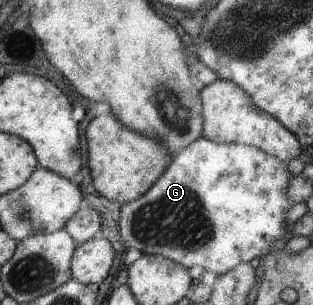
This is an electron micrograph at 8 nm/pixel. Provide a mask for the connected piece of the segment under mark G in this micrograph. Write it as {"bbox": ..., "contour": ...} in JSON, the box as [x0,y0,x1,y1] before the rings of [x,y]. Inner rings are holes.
{"bbox":[120,137,292,275],"contour":[[[199,137],[193,140],[187,147],[175,151],[171,155],[171,159],[163,173],[145,195],[141,195],[135,201],[122,204],[120,211],[120,227],[122,229],[122,238],[126,243],[138,249],[142,254],[153,254],[154,256],[161,256],[169,258],[175,263],[181,264],[183,267],[193,267],[199,265],[205,271],[213,271],[215,275],[227,274],[240,263],[249,262],[253,257],[261,257],[268,253],[269,245],[276,239],[288,238],[290,234],[291,225],[285,223],[285,212],[291,205],[292,201],[286,196],[289,183],[292,177],[290,176],[288,167],[275,156],[269,155],[268,152],[263,151],[255,146],[250,146],[242,143],[215,143],[211,140]]]}

